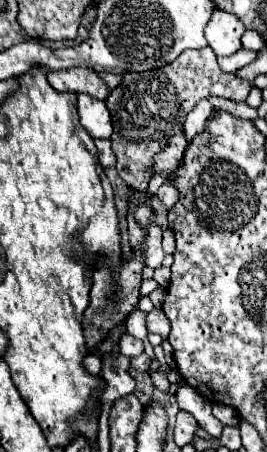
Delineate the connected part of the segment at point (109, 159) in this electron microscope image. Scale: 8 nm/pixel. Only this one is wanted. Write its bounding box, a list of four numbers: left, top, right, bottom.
[96,139,116,169]

